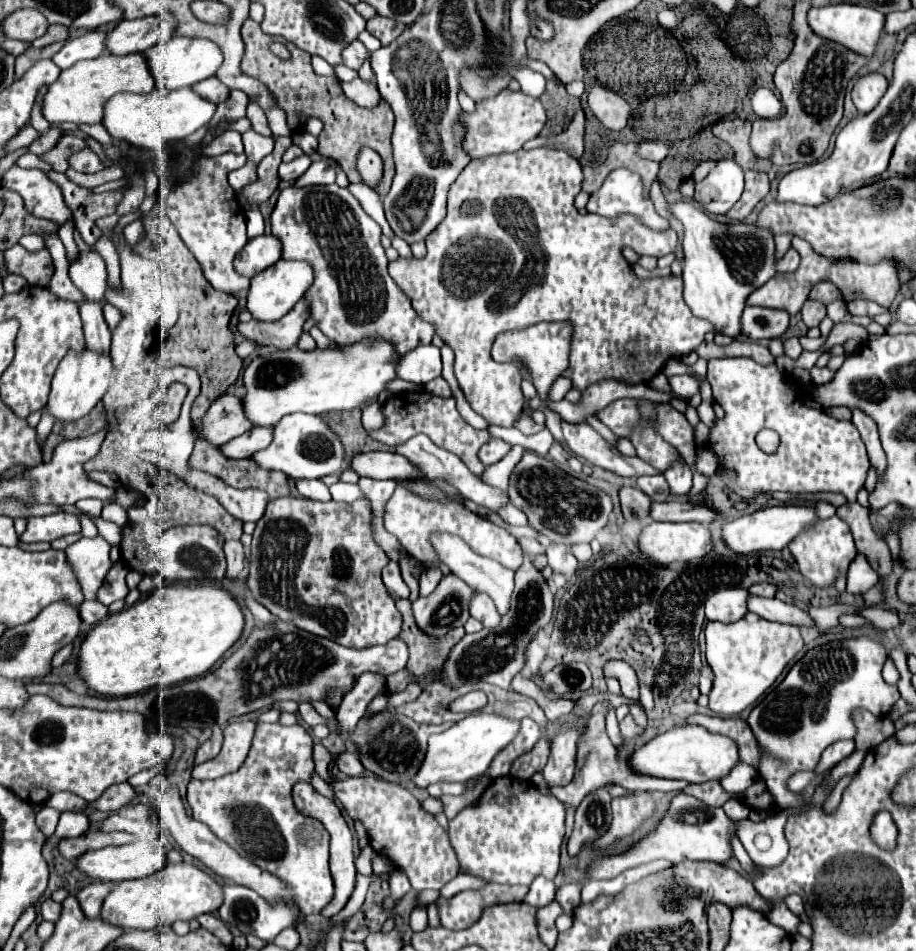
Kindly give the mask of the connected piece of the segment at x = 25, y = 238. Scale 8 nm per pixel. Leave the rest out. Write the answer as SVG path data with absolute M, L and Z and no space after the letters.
M28 233L28 235L22 235L22 237L20 237L20 245L22 245L24 249L28 249L28 251L38 251L40 247L44 247L44 241L42 241L40 237Z

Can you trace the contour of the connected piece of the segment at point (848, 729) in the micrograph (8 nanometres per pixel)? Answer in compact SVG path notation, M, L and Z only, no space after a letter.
M868 635L816 645L796 661L784 681L752 709L748 725L762 749L758 773L778 805L802 805L798 803L798 795L784 787L786 779L796 771L814 771L828 745L842 739L854 739L854 709L866 709L872 715L882 717L888 715L892 705L900 699L898 689L882 679L886 657L886 645Z

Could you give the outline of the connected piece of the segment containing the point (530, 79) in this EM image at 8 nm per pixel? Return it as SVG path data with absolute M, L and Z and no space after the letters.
M516 69L516 81L520 83L520 91L530 97L540 97L546 91L546 77L530 69L528 71Z

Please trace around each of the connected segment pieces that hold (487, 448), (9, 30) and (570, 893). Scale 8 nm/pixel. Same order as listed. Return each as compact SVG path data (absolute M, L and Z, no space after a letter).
M490 439L488 445L484 445L484 447L480 449L478 457L480 457L480 461L488 467L488 465L498 463L508 451L510 451L510 445L508 445L508 443L504 443L502 439Z
M18 9L4 23L6 23L4 33L10 39L18 39L18 41L38 39L48 31L48 25L50 25L50 23L46 23L44 15L34 9Z
M566 885L566 887L556 891L556 901L562 905L566 915L570 915L570 911L578 905L580 889L582 889L582 885Z

